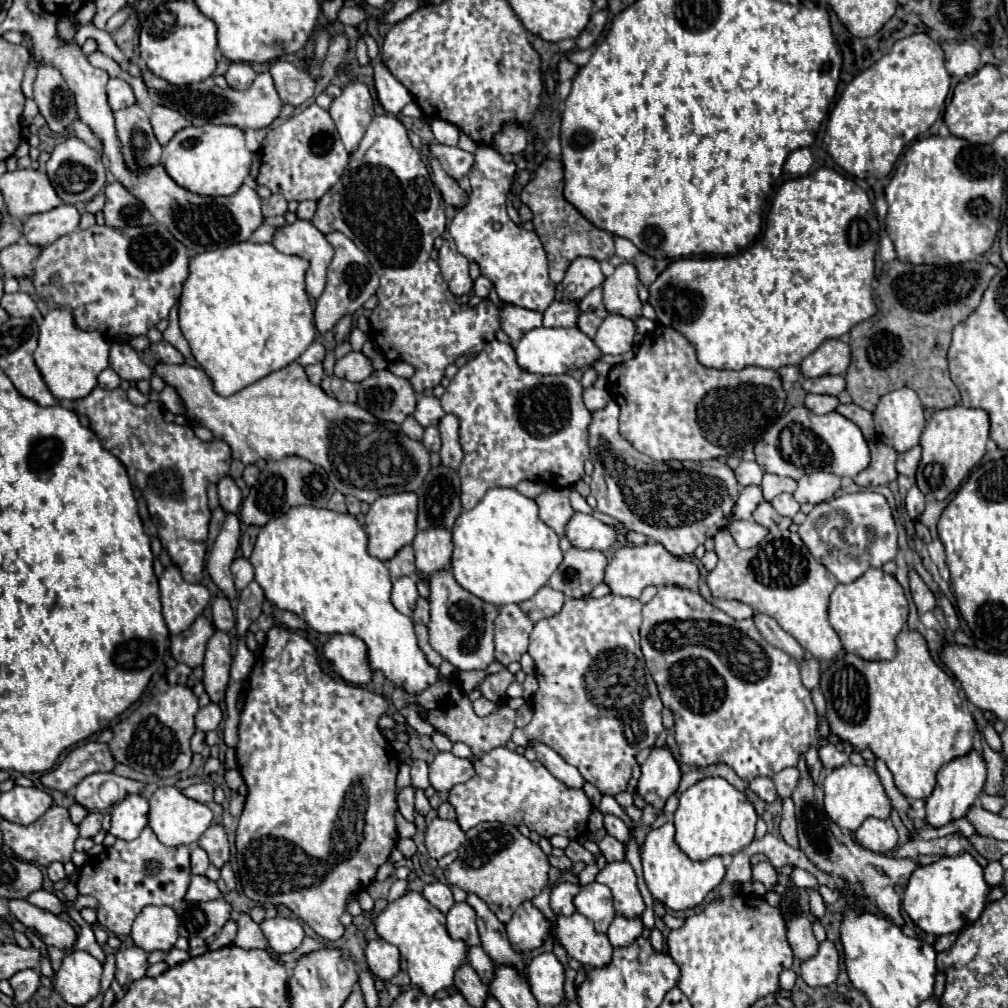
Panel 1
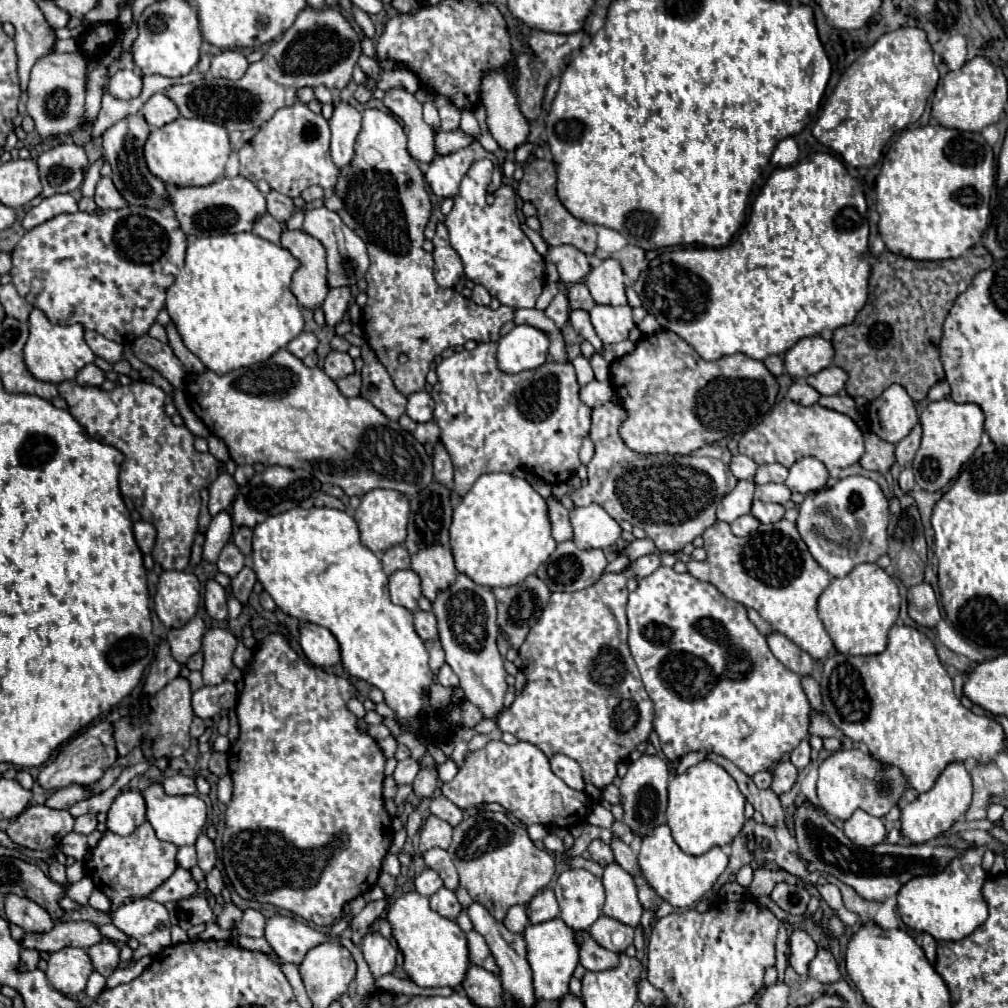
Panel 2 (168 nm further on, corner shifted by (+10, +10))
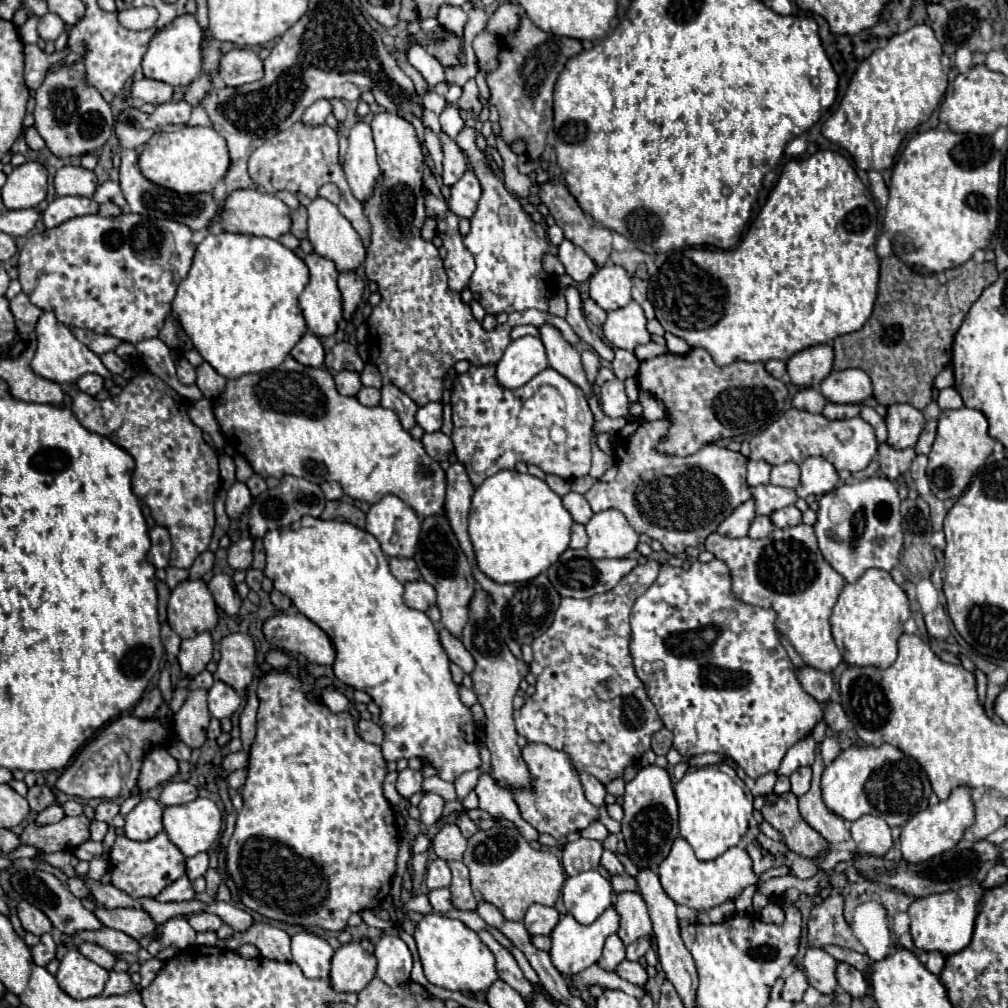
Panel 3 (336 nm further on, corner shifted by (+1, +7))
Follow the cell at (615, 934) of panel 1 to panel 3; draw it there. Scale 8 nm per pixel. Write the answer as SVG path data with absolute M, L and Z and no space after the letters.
M611 934L607 940L605 940L605 948L603 948L603 956L599 960L601 968L607 968L607 970L615 970L617 964L621 960L625 960L625 944L623 940L617 936L617 934Z

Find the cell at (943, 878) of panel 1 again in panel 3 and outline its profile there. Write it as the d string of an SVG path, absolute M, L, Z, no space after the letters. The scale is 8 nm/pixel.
M971 882L959 890L947 890L943 894L929 894L923 898L917 898L909 906L909 916L911 916L911 936L917 948L921 950L939 950L941 954L949 956L959 950L963 950L973 936L975 920L979 914L979 902L985 896L985 888L981 882Z

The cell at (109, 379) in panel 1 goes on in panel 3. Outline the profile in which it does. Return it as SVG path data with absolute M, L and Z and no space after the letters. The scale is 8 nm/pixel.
M85 374L85 376L81 376L77 380L77 386L83 392L87 392L89 396L95 396L95 394L99 394L103 390L103 378L99 374Z

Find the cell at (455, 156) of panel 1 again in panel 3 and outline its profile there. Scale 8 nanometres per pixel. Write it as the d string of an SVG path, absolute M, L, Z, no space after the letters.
M465 172L453 186L451 186L451 196L449 196L449 210L455 212L457 216L471 218L477 200L481 196L481 186L479 180L473 176L473 172Z

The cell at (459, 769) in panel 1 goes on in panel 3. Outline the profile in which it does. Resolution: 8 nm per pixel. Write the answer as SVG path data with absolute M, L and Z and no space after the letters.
M423 792L421 802L419 802L421 820L427 826L435 824L441 818L441 814L443 814L443 806L445 806L445 800L439 794L435 794L435 792Z

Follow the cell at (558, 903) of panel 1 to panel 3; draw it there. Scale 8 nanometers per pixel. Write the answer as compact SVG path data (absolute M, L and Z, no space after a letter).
M533 904L527 914L525 914L525 928L529 934L551 934L551 930L559 922L559 912L555 906L543 906L543 904Z

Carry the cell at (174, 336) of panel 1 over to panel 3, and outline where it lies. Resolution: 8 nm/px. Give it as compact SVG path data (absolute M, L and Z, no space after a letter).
M203 362L197 366L197 386L205 398L215 400L215 396L219 396L223 392L225 382L227 382L227 378L219 376L209 362Z

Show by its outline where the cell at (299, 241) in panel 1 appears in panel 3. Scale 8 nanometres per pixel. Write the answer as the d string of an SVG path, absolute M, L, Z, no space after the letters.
M311 252L305 256L311 278L299 296L309 330L317 336L329 336L341 320L341 292L337 288L337 270L333 260Z

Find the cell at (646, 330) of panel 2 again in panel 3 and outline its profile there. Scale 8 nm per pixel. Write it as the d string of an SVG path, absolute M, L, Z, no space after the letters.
M665 332L665 342L667 342L667 350L673 354L687 354L689 352L689 344L685 340L681 340L679 336Z

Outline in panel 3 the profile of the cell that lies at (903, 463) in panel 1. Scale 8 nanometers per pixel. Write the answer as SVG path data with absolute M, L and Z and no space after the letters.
M929 420L927 426L925 426L925 430L919 436L919 442L915 444L915 452L917 454L929 454L931 446L933 446L933 440L935 440L935 432L937 432L937 422Z

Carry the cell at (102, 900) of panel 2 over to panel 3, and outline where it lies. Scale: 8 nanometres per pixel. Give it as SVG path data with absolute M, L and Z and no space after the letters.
M181 876L173 884L169 884L165 890L161 890L159 896L155 896L157 902L185 902L193 898L195 898L195 890L187 876Z

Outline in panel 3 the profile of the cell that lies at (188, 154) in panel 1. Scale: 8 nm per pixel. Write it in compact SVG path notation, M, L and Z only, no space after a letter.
M183 126L175 132L155 132L139 156L141 172L155 184L179 194L211 194L231 166L227 140L213 126Z

